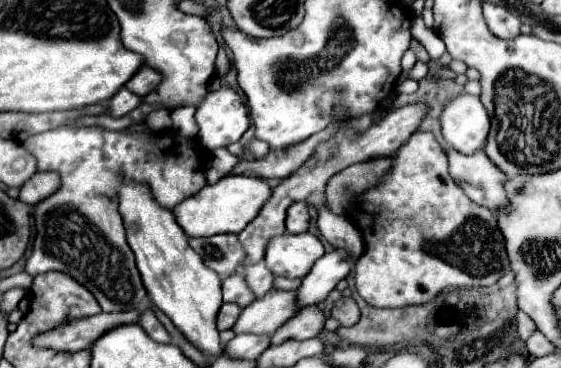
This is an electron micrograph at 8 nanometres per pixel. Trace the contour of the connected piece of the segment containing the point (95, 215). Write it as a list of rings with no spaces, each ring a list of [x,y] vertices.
[[[60,126],[44,134],[28,136],[22,146],[36,158],[40,172],[58,172],[60,188],[34,206],[36,238],[24,272],[30,276],[64,272],[90,290],[104,312],[124,312],[146,306],[148,294],[136,270],[132,250],[128,250],[124,222],[116,210],[120,178],[148,182],[148,186],[156,190],[160,206],[168,206],[168,210],[206,184],[198,144],[184,138],[184,154],[180,154],[178,150],[166,148],[166,140],[168,136],[162,134],[112,132],[102,126],[84,130]]]

